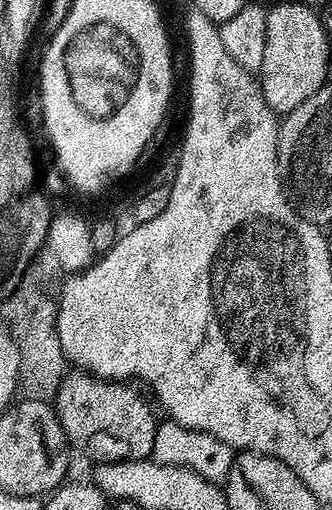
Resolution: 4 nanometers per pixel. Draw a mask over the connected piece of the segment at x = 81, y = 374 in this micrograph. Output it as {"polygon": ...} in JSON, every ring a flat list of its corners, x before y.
{"polygon":[[71,370,64,375,53,407,59,415,67,443,76,453,84,452,89,459,99,460,95,462,142,460,150,457,157,417,131,386,127,382,102,380,100,376,82,370]]}

